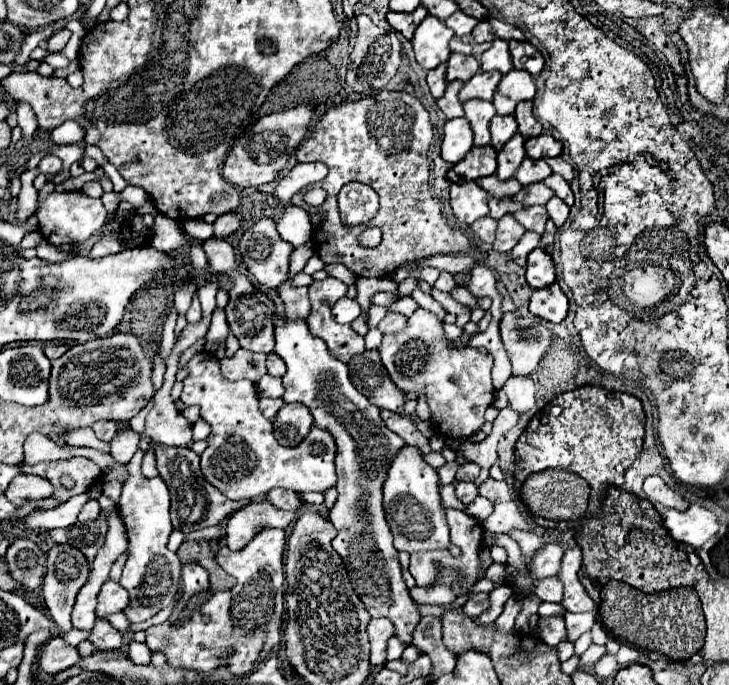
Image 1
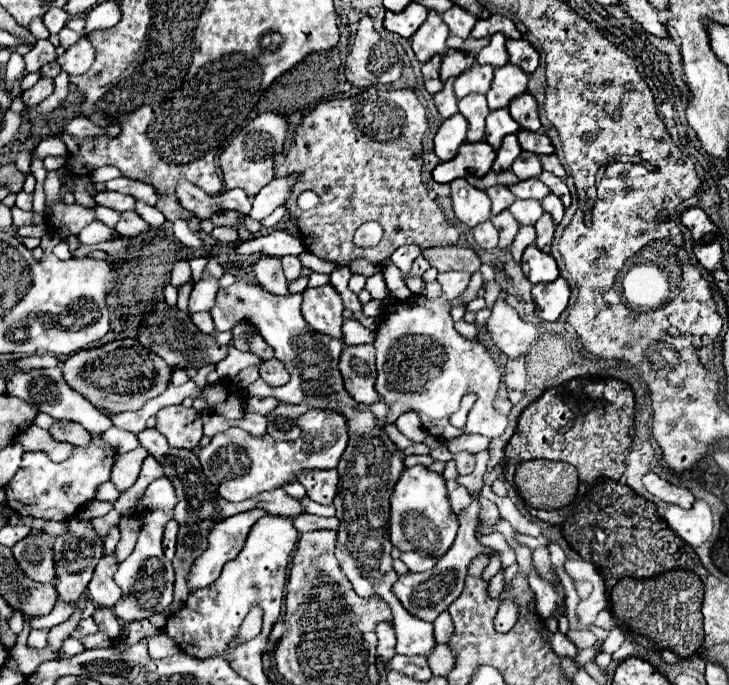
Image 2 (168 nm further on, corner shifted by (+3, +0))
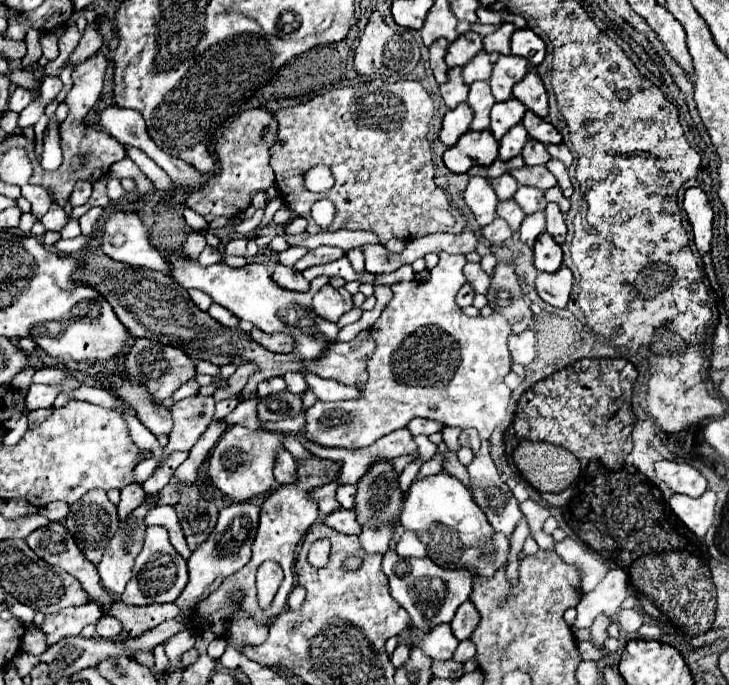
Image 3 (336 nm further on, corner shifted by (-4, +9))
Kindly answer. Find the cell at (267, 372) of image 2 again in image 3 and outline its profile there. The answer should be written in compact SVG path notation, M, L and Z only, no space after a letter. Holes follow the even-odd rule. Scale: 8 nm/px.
M287 372L283 378L285 378L287 390L291 394L303 394L307 390L307 384L305 384L305 378L301 372Z

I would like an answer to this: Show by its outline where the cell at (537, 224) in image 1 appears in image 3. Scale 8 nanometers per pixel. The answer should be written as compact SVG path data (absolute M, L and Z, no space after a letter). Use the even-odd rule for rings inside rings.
M519 186L513 198L515 198L515 202L521 206L521 210L525 214L533 214L537 210L545 210L545 206L547 206L543 190L531 188L531 186Z

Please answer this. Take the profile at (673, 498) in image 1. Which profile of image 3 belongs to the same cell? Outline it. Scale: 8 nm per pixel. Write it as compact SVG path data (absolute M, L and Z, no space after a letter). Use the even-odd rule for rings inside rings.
M661 460L661 462L655 462L655 472L677 494L687 494L691 498L699 498L707 490L705 476L689 464Z

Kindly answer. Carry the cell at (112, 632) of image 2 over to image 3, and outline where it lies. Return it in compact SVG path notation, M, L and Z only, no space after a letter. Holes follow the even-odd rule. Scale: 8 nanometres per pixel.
M51 522L51 524L43 526L43 528L33 530L33 532L27 536L25 542L27 542L27 546L29 546L39 558L43 558L47 564L51 564L51 566L55 566L55 568L63 568L65 572L69 572L71 576L75 576L75 578L83 584L83 588L85 588L85 592L89 594L89 598L91 598L93 602L97 602L100 607L107 608L113 604L111 594L105 592L103 586L99 586L97 568L95 568L91 562L83 560L83 554L79 552L73 536L71 536L59 522Z

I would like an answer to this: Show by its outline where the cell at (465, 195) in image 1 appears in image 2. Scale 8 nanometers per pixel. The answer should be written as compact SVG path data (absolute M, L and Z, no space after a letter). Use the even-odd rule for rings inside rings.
M454 179L450 187L454 213L462 223L466 223L472 229L490 219L490 199L484 191L472 187L466 179Z

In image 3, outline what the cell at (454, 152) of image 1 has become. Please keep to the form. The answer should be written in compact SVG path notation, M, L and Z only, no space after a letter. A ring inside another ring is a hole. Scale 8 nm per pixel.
M467 102L459 104L455 110L449 110L449 112L445 114L439 140L441 140L445 146L457 144L457 140L469 130L471 122L473 122L473 110L469 108Z

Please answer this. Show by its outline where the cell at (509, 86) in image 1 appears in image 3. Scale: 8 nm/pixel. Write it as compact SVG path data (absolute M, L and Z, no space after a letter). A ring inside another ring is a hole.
M509 54L509 56L499 56L495 68L493 68L493 76L489 80L493 96L497 102L505 102L507 98L513 96L513 86L517 82L523 80L523 76L527 76L529 72L529 62L521 56Z

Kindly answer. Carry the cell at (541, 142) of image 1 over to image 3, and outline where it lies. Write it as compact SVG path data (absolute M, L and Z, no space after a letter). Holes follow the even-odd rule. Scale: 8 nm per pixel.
M525 112L523 126L529 132L531 138L543 142L543 144L561 144L561 134L543 118L539 118L533 112Z

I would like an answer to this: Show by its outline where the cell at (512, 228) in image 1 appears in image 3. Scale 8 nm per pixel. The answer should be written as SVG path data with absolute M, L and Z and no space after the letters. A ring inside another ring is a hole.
M503 200L503 202L497 204L497 216L503 218L513 232L517 232L523 218L525 218L525 212L517 206L515 200Z

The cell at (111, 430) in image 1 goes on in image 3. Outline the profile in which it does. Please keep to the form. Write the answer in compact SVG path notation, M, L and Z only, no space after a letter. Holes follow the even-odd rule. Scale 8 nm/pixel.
M63 366L39 368L33 376L33 382L41 382L47 386L61 386L61 394L55 398L55 408L65 406L71 400L71 392L81 386L81 382L75 378L73 370L63 368Z

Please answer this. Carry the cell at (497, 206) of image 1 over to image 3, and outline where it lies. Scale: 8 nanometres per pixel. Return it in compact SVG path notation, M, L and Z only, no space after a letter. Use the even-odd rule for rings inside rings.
M503 174L499 178L493 178L491 186L493 186L493 190L495 190L499 200L507 200L507 198L513 198L513 194L515 194L519 184L515 182L515 178L511 174Z

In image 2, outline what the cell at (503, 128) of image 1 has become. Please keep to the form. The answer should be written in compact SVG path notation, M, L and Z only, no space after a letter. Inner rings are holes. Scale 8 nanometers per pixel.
M496 109L486 119L486 143L490 143L494 149L502 145L502 139L510 133L518 133L520 125L512 119L508 109Z

